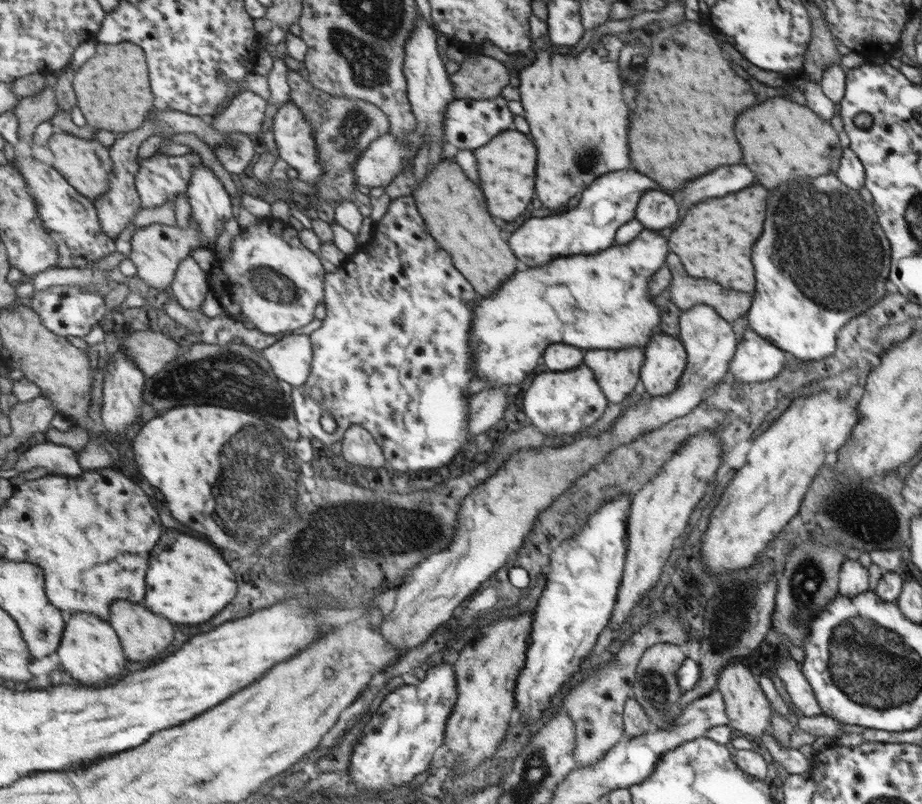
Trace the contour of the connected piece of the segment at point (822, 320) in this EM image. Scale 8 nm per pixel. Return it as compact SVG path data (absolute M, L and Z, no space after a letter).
M836 173L813 178L804 176L791 179L781 188L773 188L771 192L773 192L773 196L769 196L767 210L765 210L765 212L769 212L769 216L765 216L765 236L761 236L761 240L757 240L757 252L753 252L753 264L757 264L757 292L747 310L747 327L780 351L789 352L799 360L830 361L833 352L837 352L837 332L843 328L843 324L863 311L867 311L867 308L877 304L877 301L881 300L886 292L889 292L889 288L885 288L885 284L889 284L889 267L893 266L892 244L889 244L888 236L885 236L880 220L877 220L877 212L873 209L873 204L867 204L865 196L861 196L861 192L845 186L836 177Z

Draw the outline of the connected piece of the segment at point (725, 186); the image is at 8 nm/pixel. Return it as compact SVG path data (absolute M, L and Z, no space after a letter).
M721 166L717 172L705 174L701 180L693 180L689 188L681 188L677 192L667 190L671 196L683 202L699 202L701 198L719 198L729 192L737 192L753 182L753 174L745 166Z

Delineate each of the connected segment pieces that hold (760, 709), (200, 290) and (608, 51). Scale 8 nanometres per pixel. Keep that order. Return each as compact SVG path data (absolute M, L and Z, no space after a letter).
M732 661L718 672L715 691L723 698L724 713L728 718L726 725L733 730L739 730L739 732L749 735L754 742L758 743L760 736L765 734L763 730L769 726L771 708L769 708L767 698L759 690L757 682L753 680L753 675L754 673L745 668L744 664Z
M187 257L177 271L171 284L172 294L187 310L195 310L200 315L208 292L210 291L209 273L207 273L193 258Z
M615 34L606 35L594 46L585 47L577 55L555 54L551 47L534 49L535 58L529 66L518 70L515 87L519 91L519 102L523 108L523 118L529 124L531 140L537 150L535 166L535 194L547 208L557 208L565 204L571 196L579 194L591 184L591 180L601 174L629 168L627 158L627 104L623 102L623 82L619 76L617 62L621 42Z

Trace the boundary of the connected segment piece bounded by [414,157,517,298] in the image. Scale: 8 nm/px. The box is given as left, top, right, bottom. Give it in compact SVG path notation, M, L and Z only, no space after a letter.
M445 157L426 173L418 189L414 197L416 208L430 236L436 239L445 253L449 253L452 265L479 296L485 298L495 294L499 284L515 272L517 259L501 238L501 230L485 212L485 202L479 188L465 178L453 160Z

